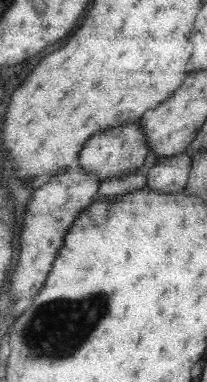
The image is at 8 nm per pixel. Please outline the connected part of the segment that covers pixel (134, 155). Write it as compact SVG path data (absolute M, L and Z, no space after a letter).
M124 122L122 126L110 128L104 134L96 134L94 138L90 138L90 142L86 142L82 154L80 154L80 162L89 173L96 173L101 181L106 178L122 178L135 169L144 166L146 156L151 151L147 136L143 131L140 122Z

